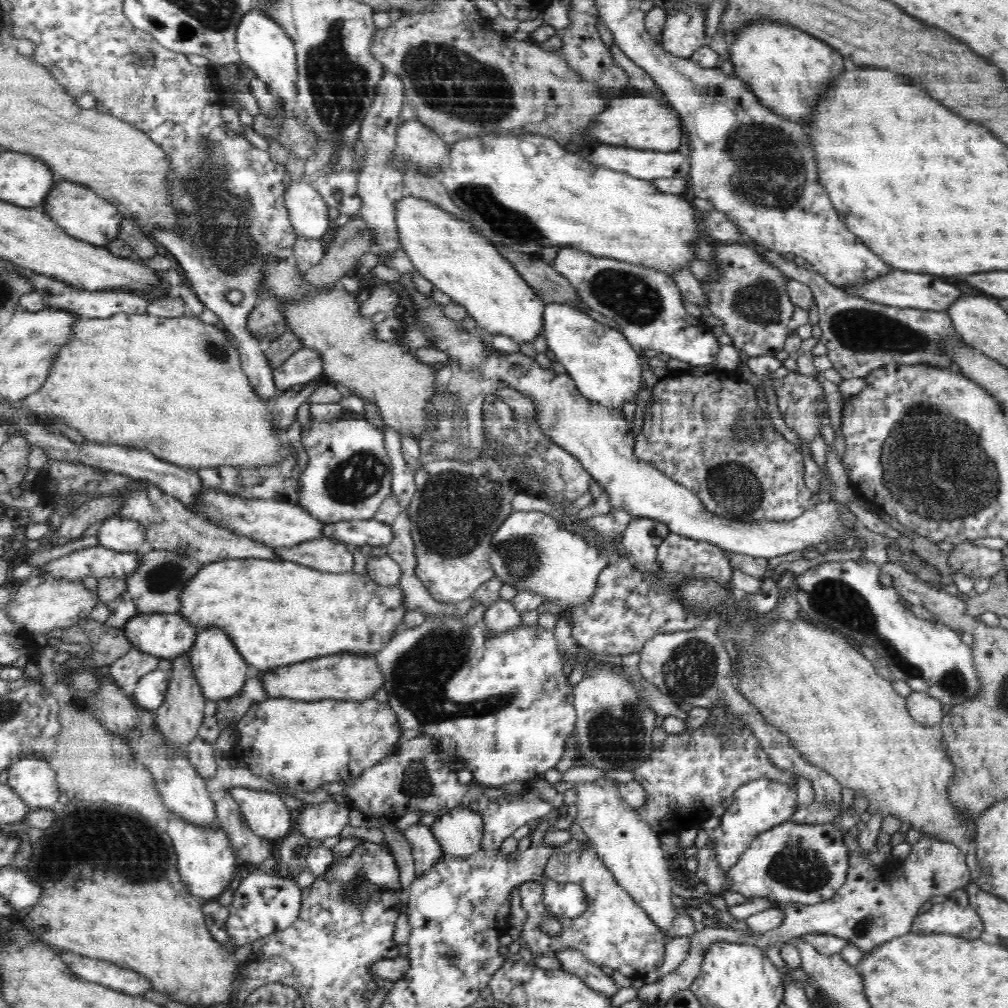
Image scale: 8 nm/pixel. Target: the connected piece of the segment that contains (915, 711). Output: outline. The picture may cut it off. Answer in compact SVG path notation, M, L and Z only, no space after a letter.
M912 691L907 697L907 711L911 717L925 727L940 727L944 716L942 714L942 701L925 692Z

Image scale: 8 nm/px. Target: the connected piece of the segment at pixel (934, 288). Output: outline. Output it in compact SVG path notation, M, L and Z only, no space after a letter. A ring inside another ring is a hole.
M900 269L892 270L891 274L884 276L884 278L878 278L874 282L844 289L847 292L867 297L870 301L879 301L880 304L887 304L888 306L898 308L918 308L928 311L944 311L950 308L954 302L958 302L960 296L962 296L962 292L956 286L952 286L948 282L942 282L942 280L938 280L932 274L901 271Z

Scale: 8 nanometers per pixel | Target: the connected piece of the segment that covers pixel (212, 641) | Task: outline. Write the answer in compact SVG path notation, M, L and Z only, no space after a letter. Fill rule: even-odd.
M206 626L202 627L200 632L197 632L190 657L196 681L199 682L204 697L214 702L216 700L228 700L228 698L240 695L248 676L252 672L251 668L248 668L249 664L242 660L242 656L238 654L234 644L230 642L230 638L218 628L208 628Z

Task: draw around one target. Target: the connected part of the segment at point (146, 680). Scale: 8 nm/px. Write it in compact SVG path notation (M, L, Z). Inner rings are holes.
M156 668L140 678L133 696L137 703L147 709L157 709L167 696L169 680L166 674Z

